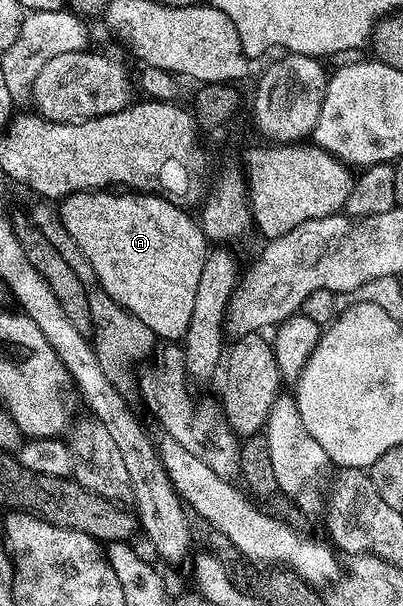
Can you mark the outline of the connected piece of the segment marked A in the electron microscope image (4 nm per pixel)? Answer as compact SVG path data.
M85 192L83 194L71 194L59 203L60 219L62 224L66 224L66 232L70 232L70 236L74 240L74 244L78 244L78 248L82 252L82 256L88 258L88 262L94 268L96 280L99 289L109 294L115 302L122 308L126 308L138 320L142 320L142 324L146 324L146 328L150 328L150 332L155 334L157 339L164 342L179 343L183 339L186 328L190 328L190 316L194 313L194 299L198 297L198 280L202 280L202 268L206 264L210 253L210 243L204 236L201 223L191 218L184 210L176 207L175 201L167 198L159 197L155 194L144 194L135 192Z

